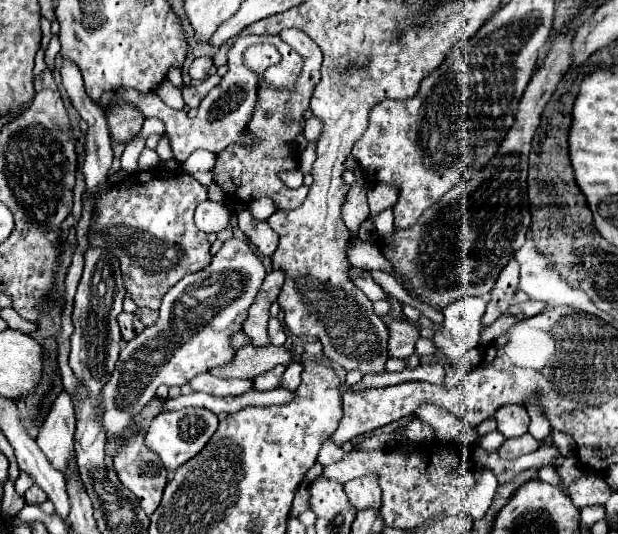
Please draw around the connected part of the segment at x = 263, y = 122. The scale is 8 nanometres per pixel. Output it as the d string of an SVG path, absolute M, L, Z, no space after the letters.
M289 28L289 30L283 30L279 36L287 44L291 44L295 52L303 58L303 68L293 88L285 88L285 90L269 86L265 78L261 78L259 98L257 98L257 104L247 128L247 134L253 138L253 144L233 144L225 148L221 154L217 154L217 162L211 168L211 174L213 174L213 182L225 192L229 204L249 206L253 200L267 196L275 202L279 210L293 210L293 208L299 208L309 194L309 186L301 186L297 190L289 188L281 180L281 172L299 168L295 140L301 134L303 112L309 110L313 90L321 78L323 54L319 46L313 44L311 38L301 30Z

